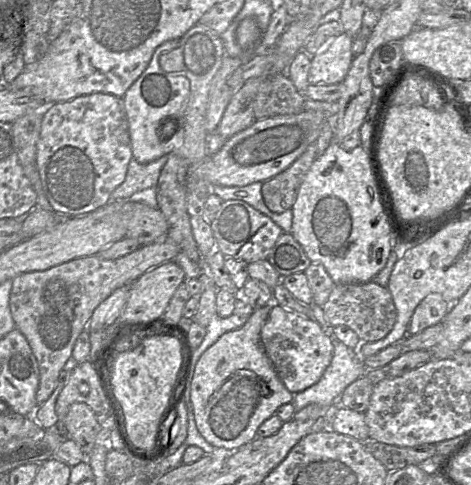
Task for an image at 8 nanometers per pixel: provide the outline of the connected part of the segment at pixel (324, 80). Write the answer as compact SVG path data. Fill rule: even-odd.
M343 32L331 39L325 49L311 56L309 84L341 84L350 68L353 38Z

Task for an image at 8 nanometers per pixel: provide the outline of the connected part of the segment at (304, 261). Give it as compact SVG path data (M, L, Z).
M282 233L267 260L281 277L304 272L312 263L291 233Z

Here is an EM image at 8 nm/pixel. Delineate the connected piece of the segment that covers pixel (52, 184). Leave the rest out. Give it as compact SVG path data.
M92 93L52 103L43 109L36 164L44 194L60 216L81 216L108 204L111 193L125 180L132 157L123 97Z

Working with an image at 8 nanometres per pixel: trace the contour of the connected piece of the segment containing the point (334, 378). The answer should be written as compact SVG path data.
M333 338L333 357L320 380L293 396L296 412L310 404L328 408L338 401L343 391L354 381L365 375L367 369L358 349L350 349L341 341Z

